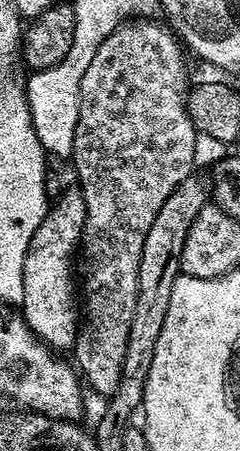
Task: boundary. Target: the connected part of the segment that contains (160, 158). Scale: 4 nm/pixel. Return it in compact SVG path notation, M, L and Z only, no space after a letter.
M139 16L134 20L128 20L123 25L111 33L97 48L97 56L93 56L93 61L89 63L89 68L85 68L85 76L81 76L81 92L79 93L79 111L77 112L77 132L73 136L73 148L71 154L75 158L75 174L79 177L78 189L83 191L85 200L85 228L83 229L83 241L81 243L81 258L87 261L87 275L81 278L81 321L77 326L77 333L73 343L75 350L74 365L81 375L82 381L88 387L92 386L97 393L102 396L109 396L117 392L117 383L121 380L121 364L125 364L125 344L129 340L129 327L133 321L133 308L137 305L137 268L141 268L141 248L145 248L145 236L149 233L149 228L153 225L153 220L157 212L161 212L161 204L169 200L169 192L181 184L196 169L195 166L195 138L197 131L193 120L187 111L187 104L184 95L179 95L179 90L175 86L186 87L187 70L183 67L184 47L178 38L162 21L151 22L150 17Z

